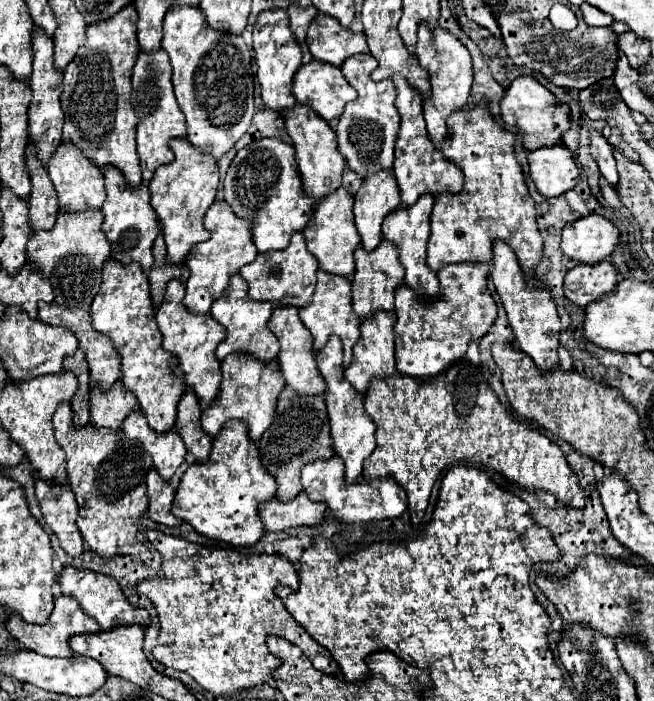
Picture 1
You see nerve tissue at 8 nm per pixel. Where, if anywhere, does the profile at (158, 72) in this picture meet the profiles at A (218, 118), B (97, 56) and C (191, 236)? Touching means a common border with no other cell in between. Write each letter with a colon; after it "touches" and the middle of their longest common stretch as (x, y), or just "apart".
A: touches (173, 90)
B: touches (137, 119)
C: touches (168, 162)

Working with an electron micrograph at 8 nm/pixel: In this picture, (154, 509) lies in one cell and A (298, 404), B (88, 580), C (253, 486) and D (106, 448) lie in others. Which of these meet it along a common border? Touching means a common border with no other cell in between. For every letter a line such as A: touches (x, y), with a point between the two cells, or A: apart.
A: apart
B: apart
C: touches (171, 511)
D: touches (146, 489)

